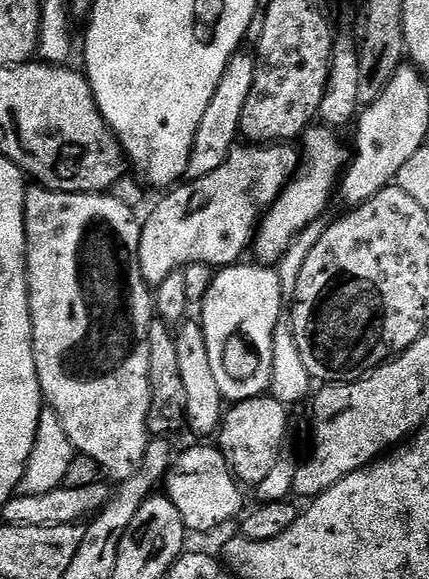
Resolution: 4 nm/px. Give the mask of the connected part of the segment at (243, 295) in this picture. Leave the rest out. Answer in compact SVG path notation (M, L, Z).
M264 264L226 266L212 276L206 296L198 304L198 325L206 336L206 356L225 401L235 404L261 397L271 385L273 344L280 314L282 279Z

